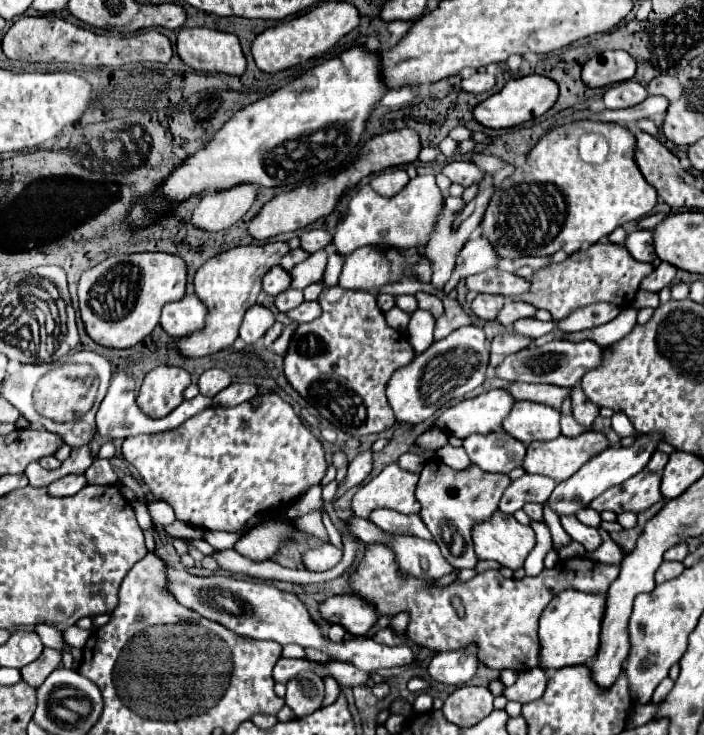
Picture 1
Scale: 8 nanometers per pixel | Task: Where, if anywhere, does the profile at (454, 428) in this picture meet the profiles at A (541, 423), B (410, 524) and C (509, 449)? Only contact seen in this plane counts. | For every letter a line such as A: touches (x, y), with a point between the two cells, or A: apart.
A: touches (506, 415)
B: apart
C: touches (481, 434)

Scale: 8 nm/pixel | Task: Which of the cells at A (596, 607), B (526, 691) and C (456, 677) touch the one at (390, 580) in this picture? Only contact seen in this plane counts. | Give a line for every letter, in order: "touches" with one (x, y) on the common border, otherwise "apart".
A: touches (548, 604)
B: touches (528, 669)
C: touches (462, 648)

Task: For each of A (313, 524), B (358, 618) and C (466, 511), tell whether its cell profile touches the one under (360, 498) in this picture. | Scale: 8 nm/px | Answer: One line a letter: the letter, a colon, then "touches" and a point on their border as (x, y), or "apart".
A: apart
B: apart
C: touches (415, 495)

